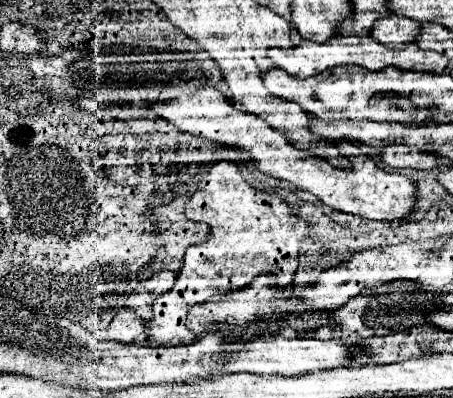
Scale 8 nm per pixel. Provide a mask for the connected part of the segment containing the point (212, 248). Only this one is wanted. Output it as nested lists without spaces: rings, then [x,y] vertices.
[[[217,162],[211,166],[197,184],[185,216],[193,222],[205,222],[209,226],[209,238],[185,252],[185,264],[177,274],[175,286],[155,298],[153,320],[145,324],[151,346],[193,342],[195,336],[185,326],[189,308],[215,294],[239,290],[259,274],[271,273],[277,280],[278,290],[291,286],[299,264],[301,242],[307,236],[307,222],[289,210],[287,200],[279,194],[253,188],[245,182],[235,162]]]

